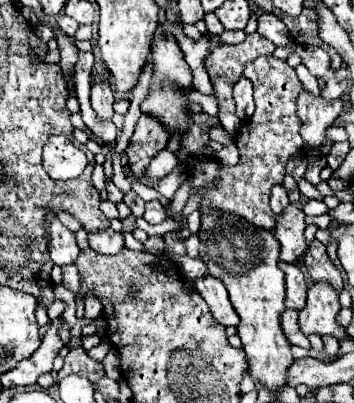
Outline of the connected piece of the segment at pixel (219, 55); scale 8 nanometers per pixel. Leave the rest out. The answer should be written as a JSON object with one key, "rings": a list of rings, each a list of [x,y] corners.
{"rings":[[[251,33],[245,37],[245,41],[237,45],[219,45],[215,47],[207,59],[205,67],[211,77],[211,83],[217,91],[217,103],[219,103],[219,117],[233,117],[233,127],[239,127],[235,121],[235,99],[233,99],[233,85],[239,81],[245,63],[257,59],[259,55],[273,53],[275,45],[265,39],[259,33]]]}

